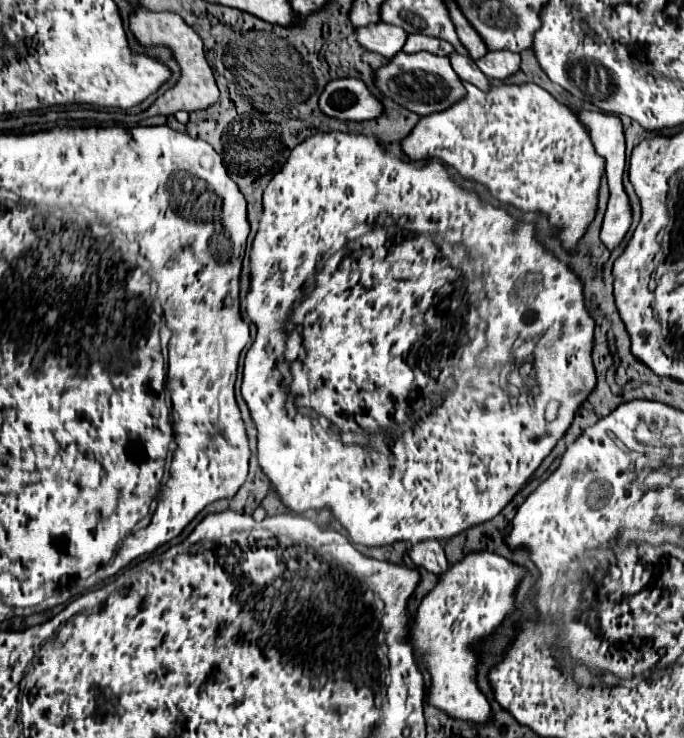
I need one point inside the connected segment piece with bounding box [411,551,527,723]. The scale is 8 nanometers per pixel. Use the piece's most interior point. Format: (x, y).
(457, 612)

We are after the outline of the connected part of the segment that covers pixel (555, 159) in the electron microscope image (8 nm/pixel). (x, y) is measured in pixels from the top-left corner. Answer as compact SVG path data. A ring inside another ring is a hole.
M465 83L467 97L443 113L423 117L415 129L403 139L403 151L413 159L437 157L455 167L461 177L485 183L495 199L509 203L521 211L543 211L549 215L551 225L559 227L559 239L563 247L573 251L587 225L595 217L597 191L603 175L603 159L595 153L589 133L579 123L577 115L545 89L535 83L525 85L493 85L489 91L481 91L471 83Z

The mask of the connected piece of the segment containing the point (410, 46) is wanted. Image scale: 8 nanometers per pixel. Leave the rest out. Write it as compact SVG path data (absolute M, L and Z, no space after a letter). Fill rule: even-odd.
M409 35L405 49L407 53L417 53L417 51L431 51L437 55L451 55L455 49L451 43L441 41L437 37L427 37L427 35Z

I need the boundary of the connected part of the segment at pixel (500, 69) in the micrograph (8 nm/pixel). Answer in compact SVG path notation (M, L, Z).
M489 51L485 57L475 61L477 67L491 79L505 81L519 71L521 55L511 51Z

